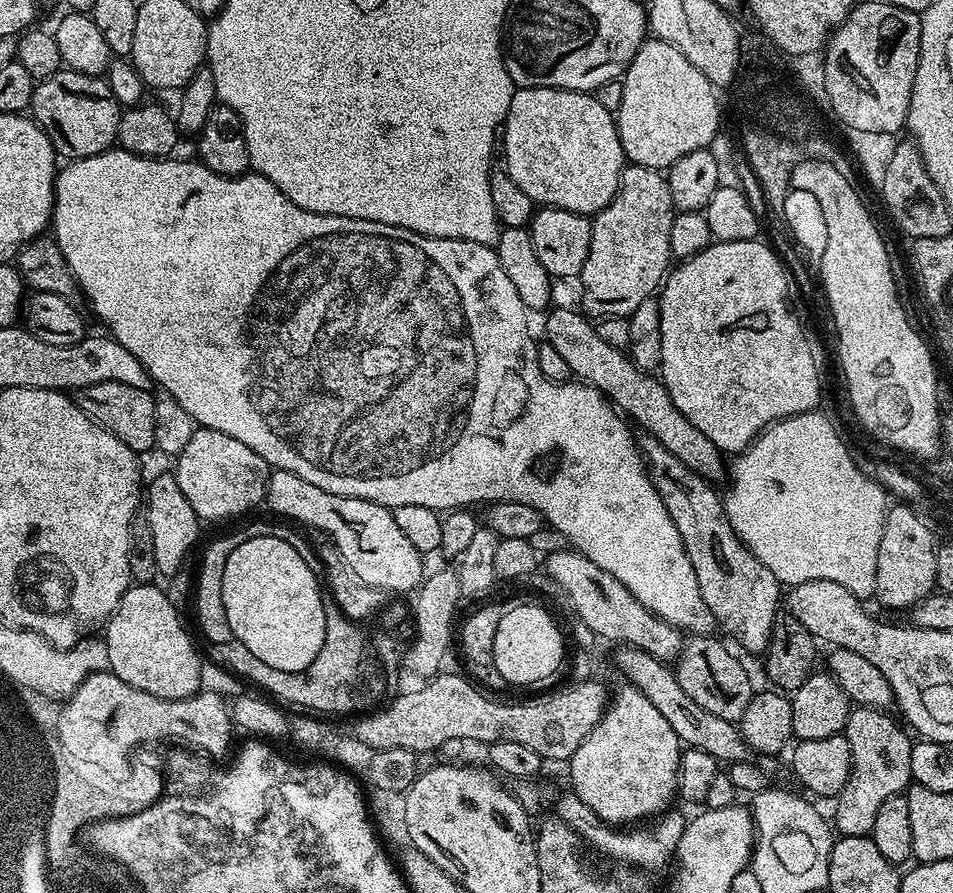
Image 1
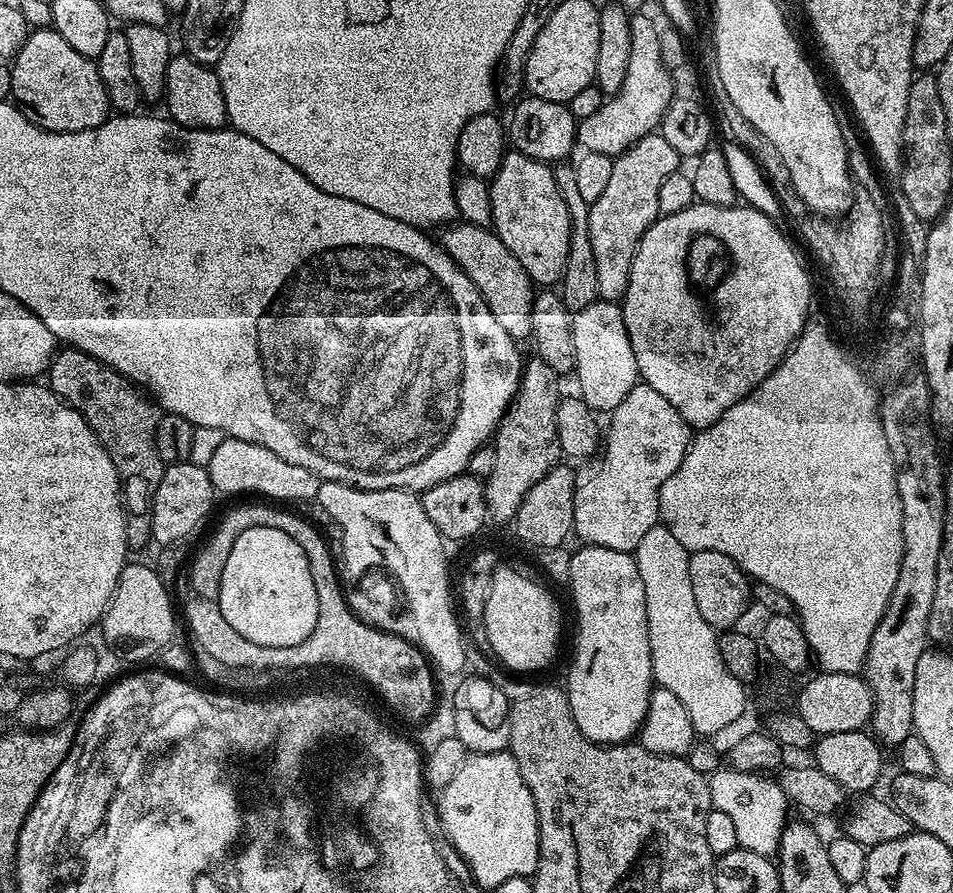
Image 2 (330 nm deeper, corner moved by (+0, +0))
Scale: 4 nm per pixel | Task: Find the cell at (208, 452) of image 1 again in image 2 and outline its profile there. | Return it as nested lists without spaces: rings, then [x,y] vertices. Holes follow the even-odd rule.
[[[225,438],[222,446],[218,446],[214,458],[210,458],[207,470],[213,489],[217,493],[257,492],[260,495],[257,497],[267,498],[272,502],[284,502],[280,500],[315,501],[316,491],[321,485],[321,481],[310,470],[302,470],[302,466],[282,462],[282,458],[278,458],[278,454],[266,450],[266,446],[231,438]]]

